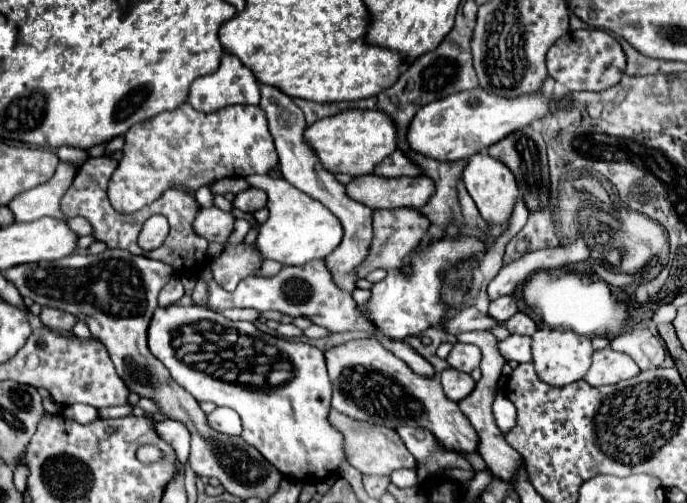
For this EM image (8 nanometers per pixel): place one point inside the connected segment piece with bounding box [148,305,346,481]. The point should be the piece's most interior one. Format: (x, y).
(281, 390)

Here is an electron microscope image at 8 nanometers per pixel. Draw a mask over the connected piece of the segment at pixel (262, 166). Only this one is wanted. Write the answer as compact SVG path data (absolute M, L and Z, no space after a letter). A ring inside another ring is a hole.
M184 103L172 113L160 113L160 117L152 117L152 121L142 121L140 125L132 125L132 129L128 129L124 135L122 159L118 161L118 169L108 183L108 199L118 213L128 215L154 203L164 191L178 185L196 191L202 185L212 185L226 177L248 177L254 173L266 175L276 165L278 155L274 149L274 139L268 131L266 113L258 105L232 105L206 115Z

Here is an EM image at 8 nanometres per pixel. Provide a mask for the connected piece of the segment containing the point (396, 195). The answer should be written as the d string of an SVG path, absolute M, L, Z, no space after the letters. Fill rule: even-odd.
M378 175L354 177L346 185L348 197L370 209L422 209L434 195L434 181L430 177L400 177L386 179Z

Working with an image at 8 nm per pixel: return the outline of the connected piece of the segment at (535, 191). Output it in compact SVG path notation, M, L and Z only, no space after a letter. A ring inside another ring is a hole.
M528 125L524 129L518 129L516 133L510 133L502 141L494 143L488 149L488 155L490 157L496 157L504 165L508 165L508 169L514 173L514 177L518 181L520 195L524 197L528 209L538 209L542 205L548 205L548 199L550 199L550 177L548 177L546 143L544 143L540 131L532 129L532 125Z

